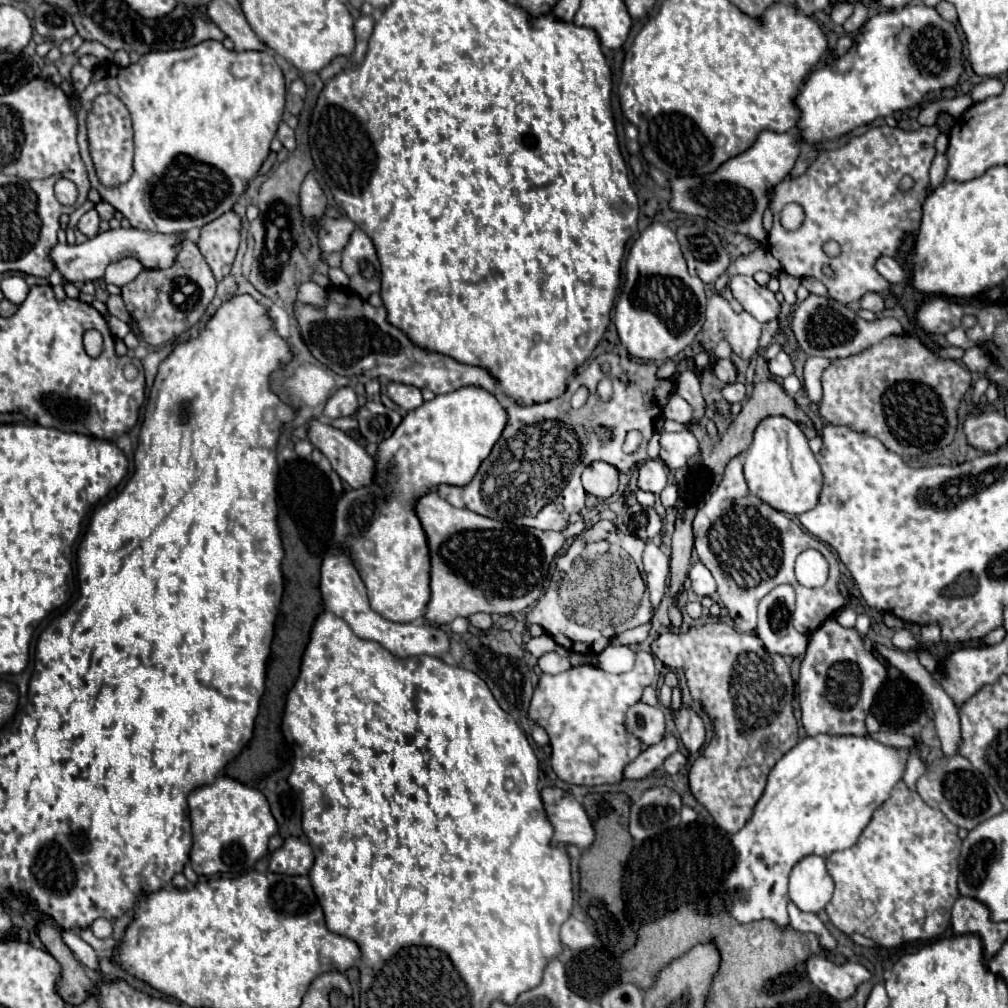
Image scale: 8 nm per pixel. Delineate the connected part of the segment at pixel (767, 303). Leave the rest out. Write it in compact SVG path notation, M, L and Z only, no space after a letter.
M733 276L729 282L733 296L741 302L745 312L755 316L759 322L767 324L781 314L781 304L777 302L775 294L763 286L759 286L753 276Z

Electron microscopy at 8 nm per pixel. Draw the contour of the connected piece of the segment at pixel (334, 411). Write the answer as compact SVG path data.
M343 386L343 388L337 388L333 392L333 396L327 400L323 414L333 420L337 416L353 416L355 410L357 410L357 396L355 396L353 388Z

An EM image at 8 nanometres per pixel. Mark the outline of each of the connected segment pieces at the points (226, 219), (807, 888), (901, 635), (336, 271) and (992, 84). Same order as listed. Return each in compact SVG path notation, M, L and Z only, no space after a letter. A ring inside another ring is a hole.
M227 212L201 228L197 246L217 282L221 282L231 270L239 248L239 228L241 220L235 212Z
M807 856L789 874L789 898L803 910L817 914L833 894L833 880L825 870L825 858Z
M897 630L897 632L893 634L891 642L893 642L893 646L895 646L895 648L899 648L899 650L907 652L909 648L915 648L917 638L915 638L915 636L913 636L909 630Z
M329 268L328 277L334 286L348 286L349 278L341 268Z
M985 78L981 84L977 84L971 92L973 102L983 102L991 96L999 96L1003 92L1003 82L999 78Z

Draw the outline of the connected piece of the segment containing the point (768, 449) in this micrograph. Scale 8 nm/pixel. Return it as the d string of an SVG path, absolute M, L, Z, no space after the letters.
M769 416L757 426L755 438L745 456L745 478L749 490L759 500L779 512L793 516L813 510L817 506L823 486L819 462L811 452L805 434L795 422L785 416Z

